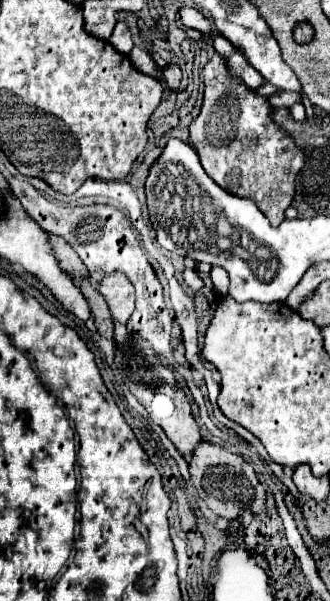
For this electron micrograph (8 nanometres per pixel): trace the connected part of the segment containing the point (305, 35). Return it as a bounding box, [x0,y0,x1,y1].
[294,23,314,43]

